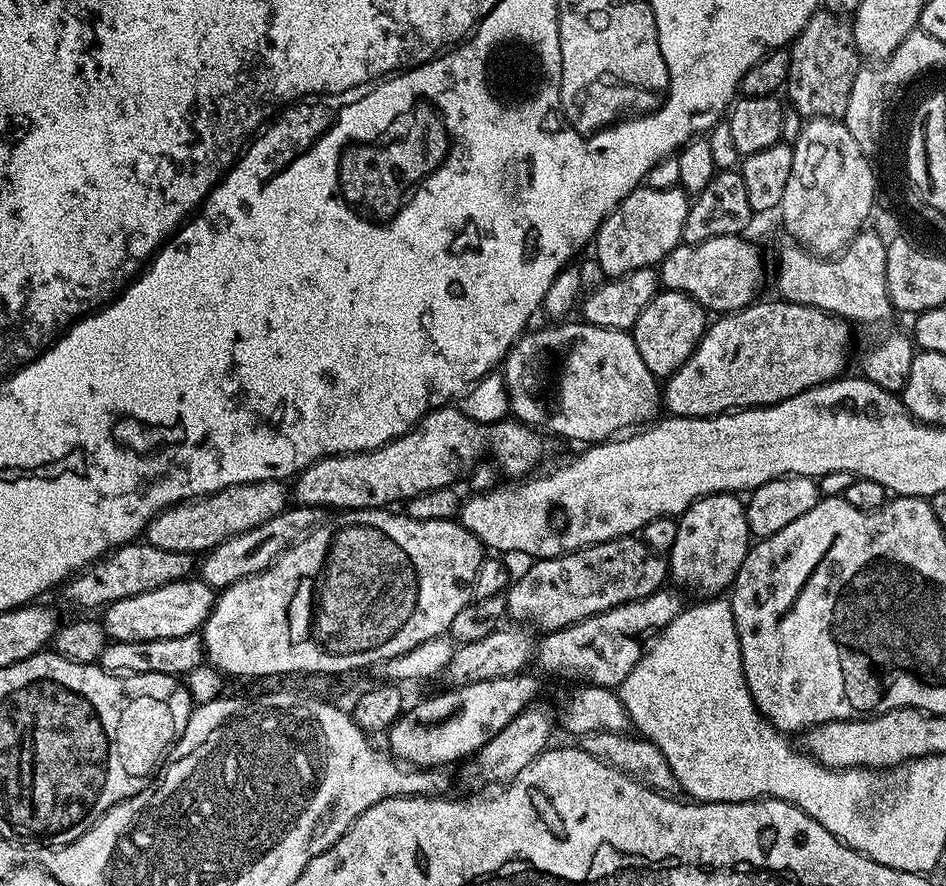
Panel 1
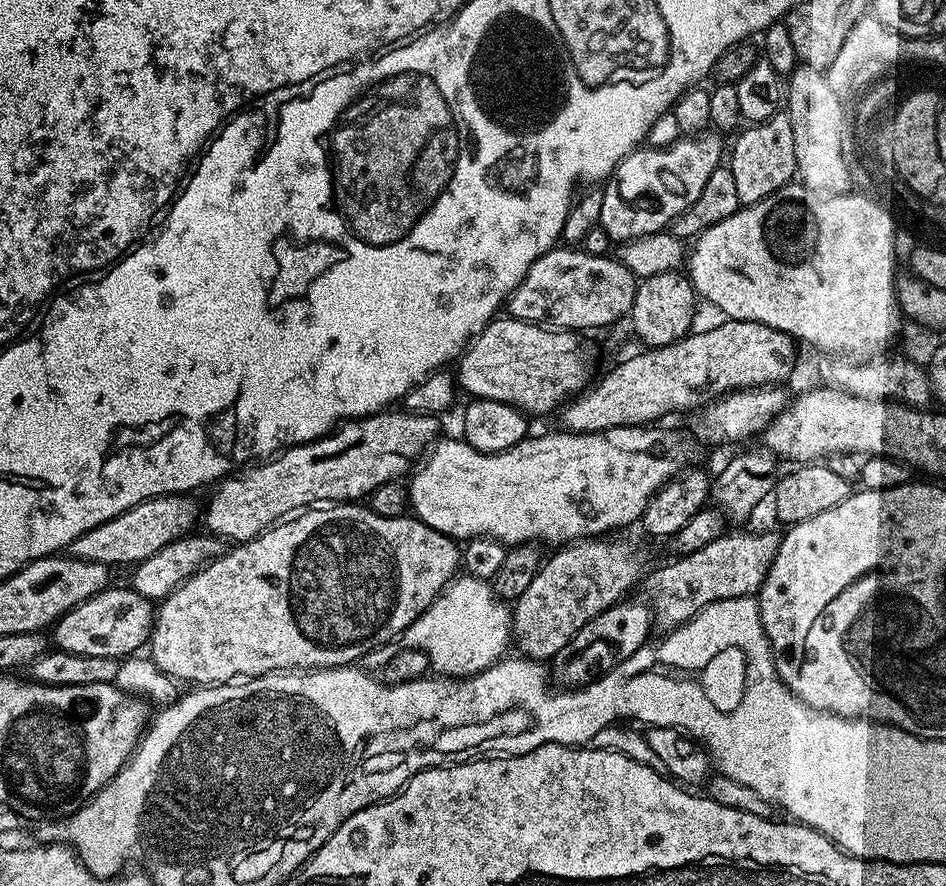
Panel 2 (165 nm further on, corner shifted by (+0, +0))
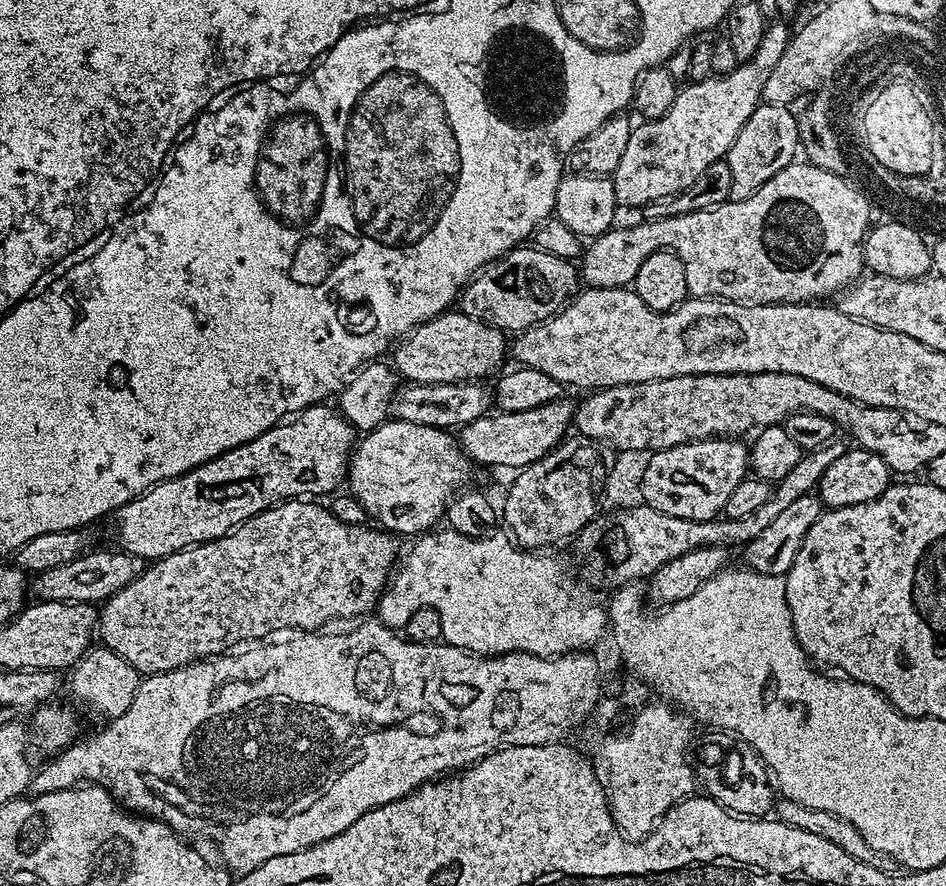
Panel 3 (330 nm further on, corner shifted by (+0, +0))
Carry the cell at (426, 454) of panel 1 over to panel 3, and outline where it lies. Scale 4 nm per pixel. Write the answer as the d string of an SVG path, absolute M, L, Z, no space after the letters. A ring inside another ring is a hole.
M324 402L311 404L295 416L275 424L248 444L238 446L186 474L164 480L143 492L137 500L116 509L114 519L119 547L131 556L141 556L145 562L155 562L194 544L222 538L233 528L239 528L252 516L259 516L275 504L297 498L324 498L320 496L335 493L339 489L336 487L345 483L358 433L339 411L332 409L331 412L328 406Z

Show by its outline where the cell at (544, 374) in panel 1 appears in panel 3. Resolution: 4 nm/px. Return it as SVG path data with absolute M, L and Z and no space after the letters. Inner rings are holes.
M449 310L418 325L403 337L391 353L391 363L405 381L413 384L480 382L503 362L504 352L506 356L510 348L509 341L504 339L503 331L482 321L471 320L460 310Z

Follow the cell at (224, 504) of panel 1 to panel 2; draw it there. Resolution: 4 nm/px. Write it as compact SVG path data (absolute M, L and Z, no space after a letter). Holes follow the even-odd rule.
M169 494L156 496L153 500L144 500L138 506L110 518L110 522L102 522L102 526L94 526L94 530L86 530L82 538L78 538L66 549L67 555L76 560L98 562L115 566L141 564L150 554L158 554L162 546L174 542L179 536L187 536L202 516L201 505L192 501L188 494Z

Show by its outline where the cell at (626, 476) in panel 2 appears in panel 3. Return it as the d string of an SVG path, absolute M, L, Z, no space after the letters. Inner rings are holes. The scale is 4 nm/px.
M389 418L373 432L359 437L348 462L346 484L381 529L416 538L445 519L450 494L467 485L464 483L468 480L468 468L470 461L460 451L451 431Z

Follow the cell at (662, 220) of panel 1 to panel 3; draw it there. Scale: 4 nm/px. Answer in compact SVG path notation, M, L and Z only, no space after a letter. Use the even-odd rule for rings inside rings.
M769 23L762 34L762 43L747 62L740 62L732 73L725 76L711 75L706 80L689 83L689 88L681 87L664 117L637 123L630 134L630 142L626 142L626 150L616 171L610 177L617 201L623 207L625 204L636 210L643 209L645 204L663 202L670 196L685 192L704 173L706 166L725 159L734 138L738 138L738 130L746 126L750 114L754 114L756 107L762 103L762 86L766 86L766 78L770 78L770 70L780 64L780 59L788 49L789 39L790 29L786 25Z

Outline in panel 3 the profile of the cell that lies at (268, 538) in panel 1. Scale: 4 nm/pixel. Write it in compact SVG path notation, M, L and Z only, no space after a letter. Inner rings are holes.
M123 550L116 552L85 551L83 556L74 558L74 562L66 562L62 566L54 566L54 570L46 570L35 577L37 597L40 600L57 600L71 604L94 604L108 600L118 590L130 586L136 578L144 573L146 562L141 556L131 556Z

